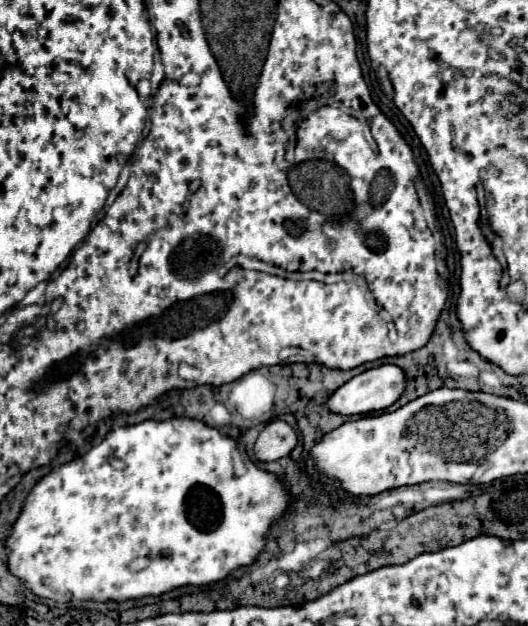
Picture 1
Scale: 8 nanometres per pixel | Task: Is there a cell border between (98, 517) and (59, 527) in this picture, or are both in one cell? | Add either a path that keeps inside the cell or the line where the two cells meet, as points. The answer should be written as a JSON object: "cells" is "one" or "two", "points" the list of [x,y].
{"cells":"one","points":[[78,527]]}

